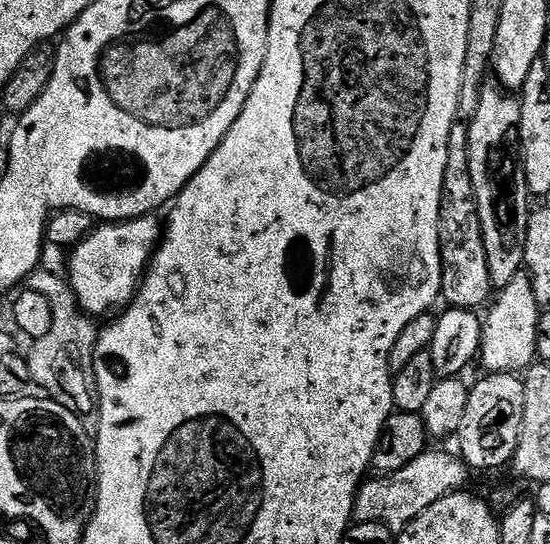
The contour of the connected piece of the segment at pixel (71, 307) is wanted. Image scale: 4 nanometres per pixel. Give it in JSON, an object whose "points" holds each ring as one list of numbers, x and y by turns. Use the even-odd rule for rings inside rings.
{"points":[[47,243,42,248,42,270,49,272,35,288,47,295,47,303,51,303,53,322,51,331,43,335,43,339,32,342,27,356,34,386,50,401,58,401,67,411,71,411,83,423,83,427,93,435,99,423,99,398,97,396,97,380,93,370,93,352,97,346,98,326,94,318,81,308,73,289,69,286,68,276,63,272,65,265,64,248]]}

